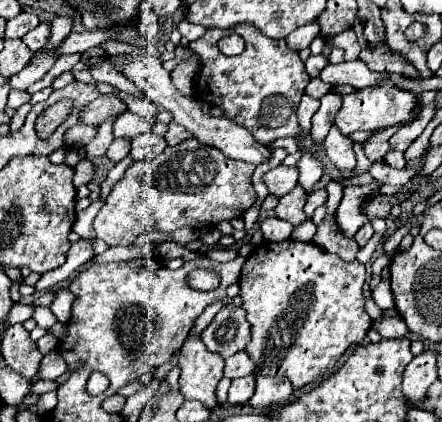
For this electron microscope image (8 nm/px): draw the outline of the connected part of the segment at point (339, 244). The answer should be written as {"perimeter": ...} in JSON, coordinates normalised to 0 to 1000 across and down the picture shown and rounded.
{"perimeter":[[[747,431],[738,441],[742,450],[742,479],[738,479],[738,517],[719,536],[715,559],[706,573],[715,573],[724,588],[738,588],[742,597],[765,602],[774,616],[801,616],[805,597],[814,592],[801,564],[787,564],[774,555],[769,536],[760,531],[760,493],[774,474],[774,441],[765,431]]]}

